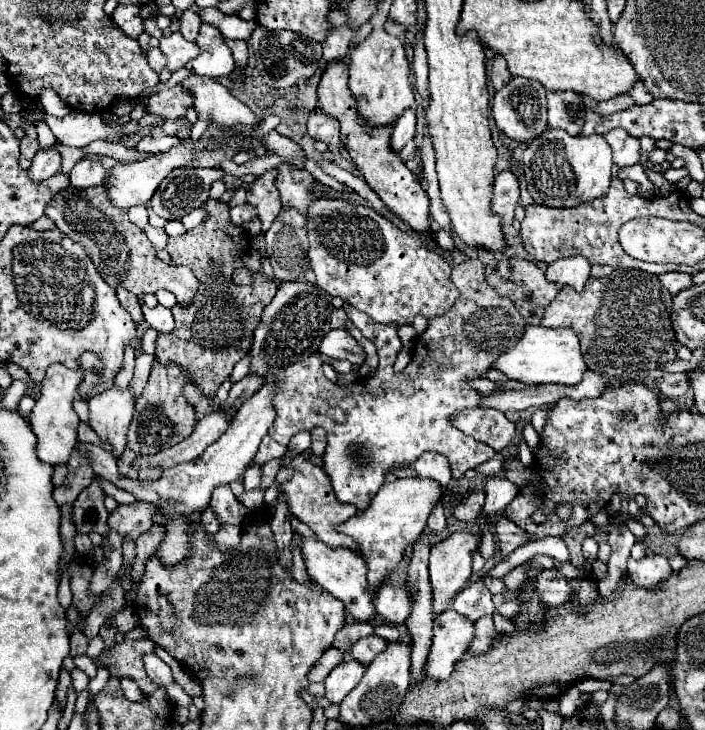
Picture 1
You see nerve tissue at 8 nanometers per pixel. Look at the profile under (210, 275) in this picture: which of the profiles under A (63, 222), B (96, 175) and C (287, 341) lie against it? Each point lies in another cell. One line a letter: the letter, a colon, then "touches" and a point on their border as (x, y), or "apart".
A: touches (197, 280)
B: apart
C: touches (260, 318)

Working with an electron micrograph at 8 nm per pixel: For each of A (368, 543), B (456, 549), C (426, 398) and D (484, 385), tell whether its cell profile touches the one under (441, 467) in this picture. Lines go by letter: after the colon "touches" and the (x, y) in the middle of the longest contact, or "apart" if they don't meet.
A: touches (433, 479)
B: apart
C: touches (438, 453)
D: apart

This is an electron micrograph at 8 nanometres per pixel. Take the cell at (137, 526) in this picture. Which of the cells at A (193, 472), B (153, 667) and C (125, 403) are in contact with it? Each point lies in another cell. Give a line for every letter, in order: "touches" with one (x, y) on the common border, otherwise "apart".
A: touches (148, 503)
B: apart
C: apart

